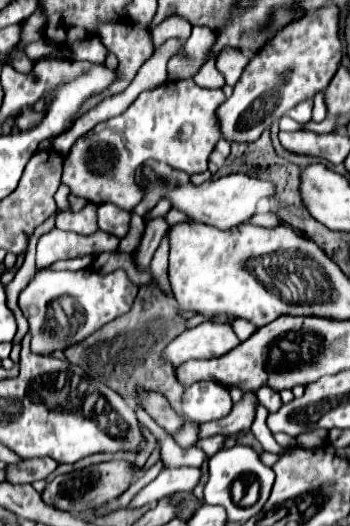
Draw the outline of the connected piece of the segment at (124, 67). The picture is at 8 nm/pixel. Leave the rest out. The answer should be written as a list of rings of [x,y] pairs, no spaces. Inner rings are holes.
[[[126,20],[120,22],[102,22],[98,28],[102,44],[112,50],[118,56],[118,80],[98,96],[92,96],[76,114],[74,122],[84,115],[92,106],[96,106],[104,98],[122,92],[134,79],[138,68],[148,60],[148,54],[152,54],[152,36],[146,28],[134,26]]]

